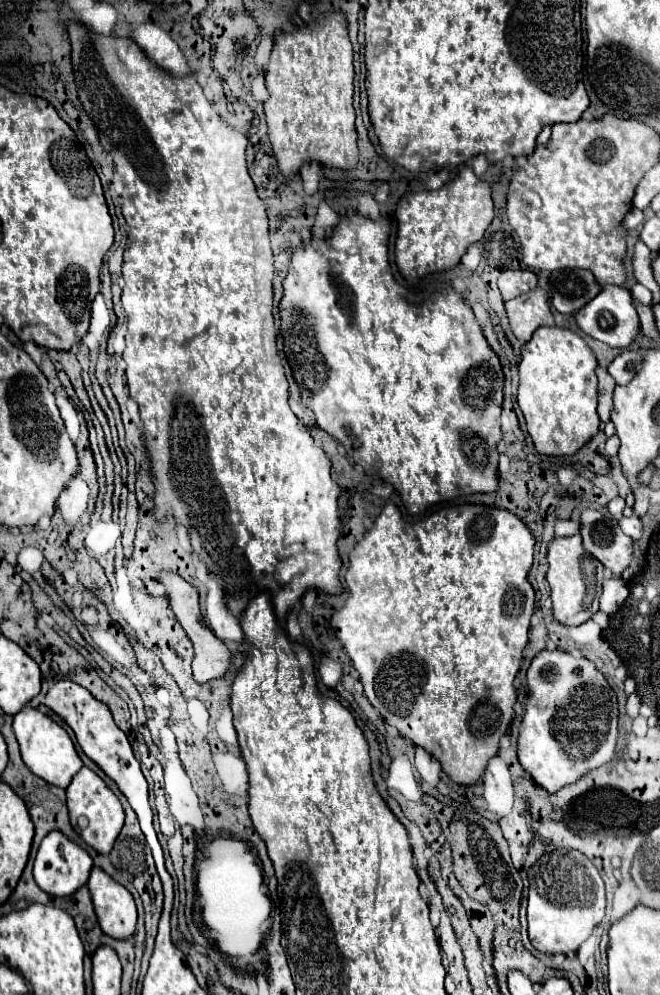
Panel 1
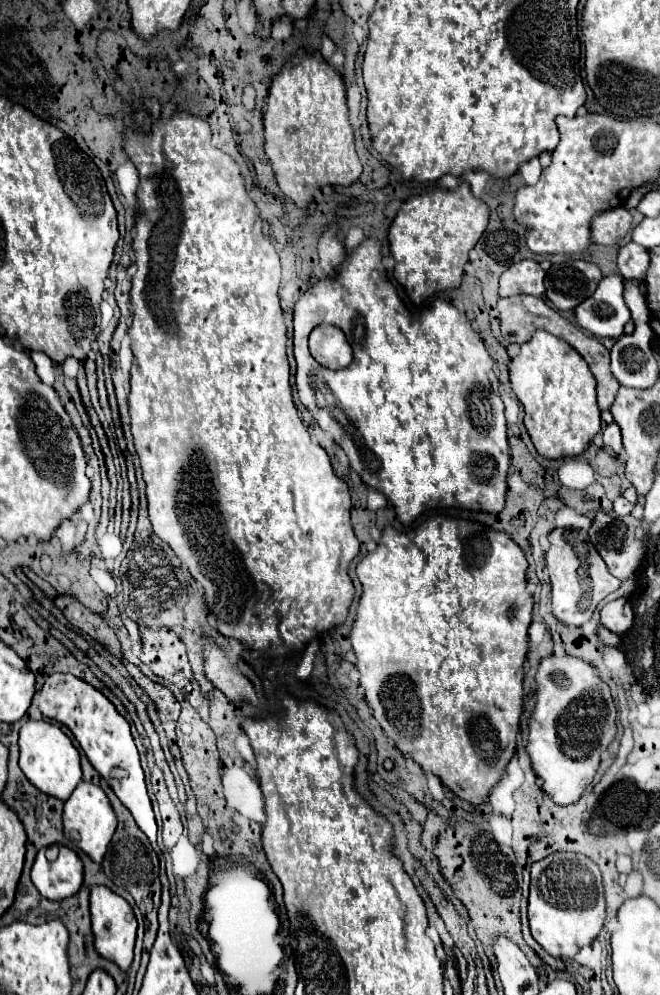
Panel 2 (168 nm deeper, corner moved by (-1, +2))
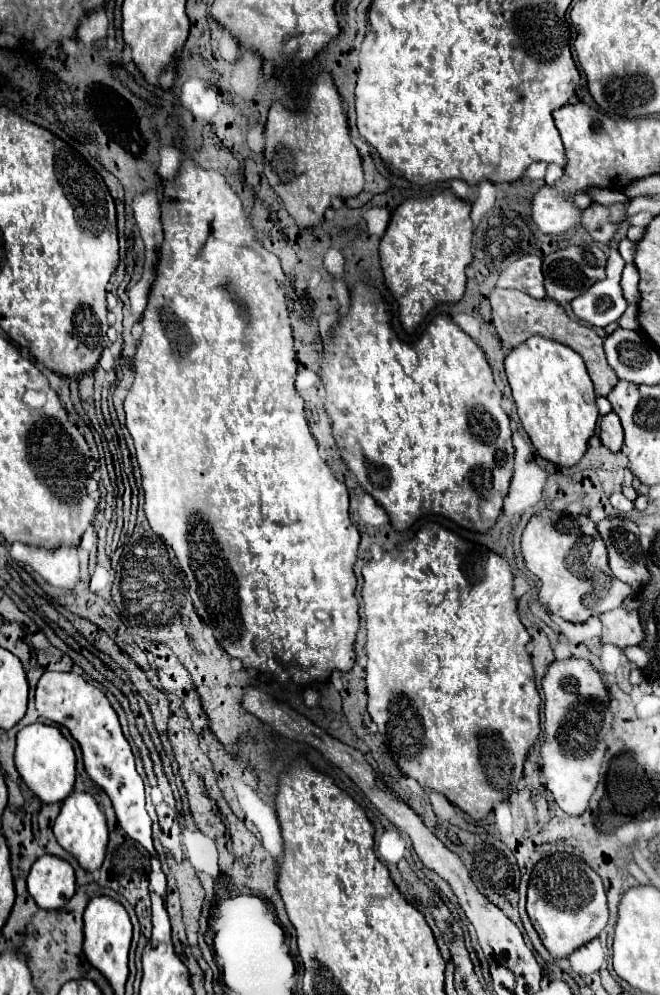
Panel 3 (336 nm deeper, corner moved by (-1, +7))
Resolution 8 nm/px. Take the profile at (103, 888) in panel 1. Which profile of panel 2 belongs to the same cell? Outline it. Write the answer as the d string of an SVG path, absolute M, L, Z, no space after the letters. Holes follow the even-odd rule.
M92 887L90 891L90 913L92 913L92 933L96 953L112 963L116 963L124 973L132 965L132 949L136 939L136 917L126 899L112 893L108 887Z

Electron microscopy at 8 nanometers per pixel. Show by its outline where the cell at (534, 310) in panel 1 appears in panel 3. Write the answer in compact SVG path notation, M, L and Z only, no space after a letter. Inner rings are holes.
M494 288L490 292L490 304L492 304L492 324L496 326L496 332L498 332L500 340L510 342L512 346L518 346L518 344L526 342L530 336L536 336L536 334L552 338L560 344L570 346L572 350L576 350L584 358L586 368L590 372L590 378L594 382L596 396L608 396L610 390L616 386L618 376L610 368L610 364L606 362L606 354L604 354L604 348L602 348L602 338L592 328L582 326L576 320L568 318L564 308L558 306L554 300L548 300L548 298L536 300L536 298L532 298L532 296L528 296L520 290Z

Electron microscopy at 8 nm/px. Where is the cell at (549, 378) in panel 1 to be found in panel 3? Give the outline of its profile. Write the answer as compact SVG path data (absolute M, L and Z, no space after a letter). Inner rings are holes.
M532 336L528 342L516 346L504 360L506 376L512 388L512 396L518 406L518 416L522 420L524 430L528 432L532 444L536 446L538 454L544 460L550 460L558 466L574 466L580 462L580 458L586 452L588 440L596 430L596 420L598 420L598 408L594 404L594 388L592 380L588 376L586 364L580 354L576 354L572 348L544 338L544 336Z

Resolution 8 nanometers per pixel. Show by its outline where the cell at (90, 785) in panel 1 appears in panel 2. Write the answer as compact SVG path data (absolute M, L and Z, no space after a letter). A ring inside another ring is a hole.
M80 781L78 787L74 789L74 793L64 803L62 821L64 821L64 833L66 835L70 835L72 831L78 833L78 841L76 841L78 849L82 849L94 863L102 863L102 857L108 851L108 843L110 843L110 839L114 835L114 829L118 825L116 815L110 807L108 797L104 795L104 791L96 785L92 785L92 783Z

